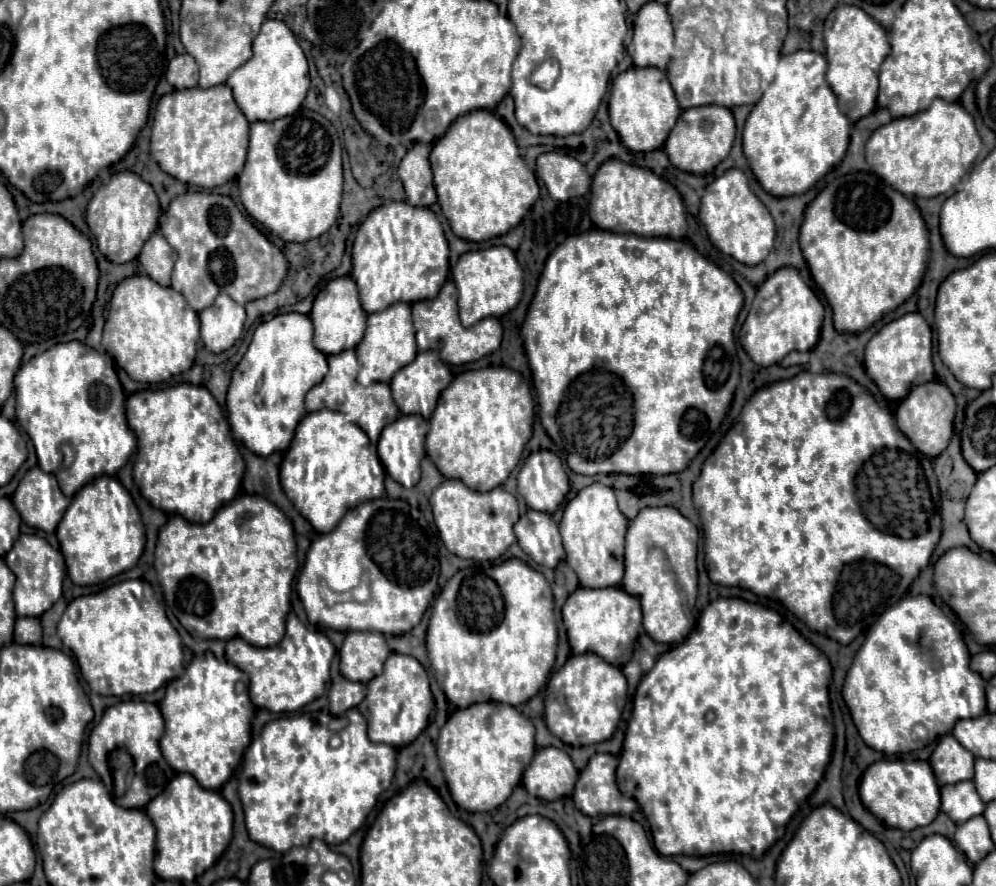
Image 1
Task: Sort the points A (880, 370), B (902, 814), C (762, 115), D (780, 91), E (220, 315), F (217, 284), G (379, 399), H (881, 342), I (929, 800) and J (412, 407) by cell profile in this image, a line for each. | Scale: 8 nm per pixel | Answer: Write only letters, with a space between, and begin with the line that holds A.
A H
B I
C D
E
F
G
J

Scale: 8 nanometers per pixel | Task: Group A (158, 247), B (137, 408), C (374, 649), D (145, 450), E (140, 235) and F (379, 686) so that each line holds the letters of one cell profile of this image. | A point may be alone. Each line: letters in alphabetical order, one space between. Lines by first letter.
A
B D
C
E
F

